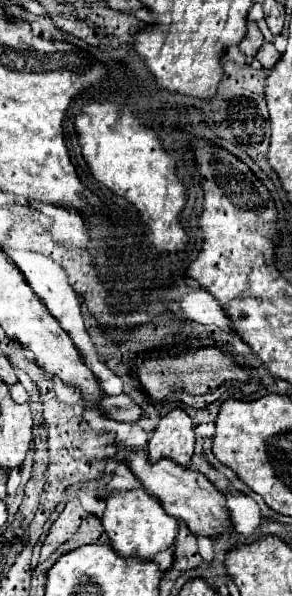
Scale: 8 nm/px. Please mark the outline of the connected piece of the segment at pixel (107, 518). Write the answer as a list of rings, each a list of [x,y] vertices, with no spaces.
[[[130,489],[130,491],[114,491],[106,497],[106,509],[104,509],[104,515],[102,515],[102,525],[104,525],[104,531],[106,535],[110,537],[110,543],[112,543],[112,549],[122,555],[122,557],[134,557],[138,555],[140,559],[152,559],[156,553],[168,549],[176,535],[178,535],[178,521],[170,515],[164,513],[160,501],[152,495],[148,495],[144,489]]]

